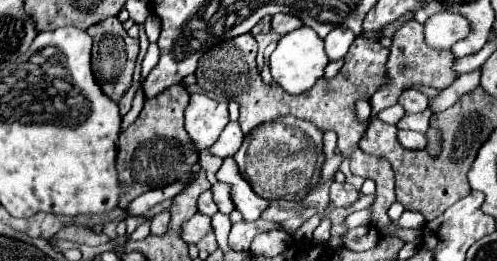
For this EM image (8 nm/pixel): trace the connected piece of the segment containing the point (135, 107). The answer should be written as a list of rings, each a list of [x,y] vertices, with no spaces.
[[[136,94],[136,96],[134,96],[134,102],[132,102],[130,112],[122,118],[122,130],[124,130],[126,126],[130,126],[130,124],[138,118],[138,114],[140,114],[140,110],[142,110],[142,104],[144,104],[144,94]]]

